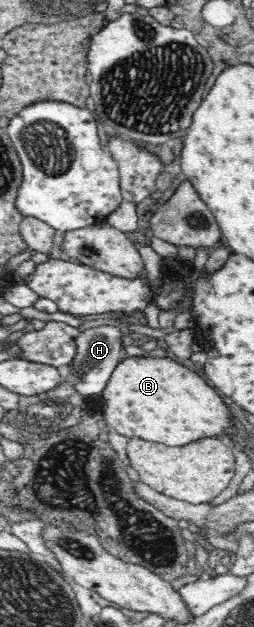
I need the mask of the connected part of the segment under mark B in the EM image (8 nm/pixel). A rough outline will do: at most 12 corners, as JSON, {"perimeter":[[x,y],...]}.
{"perimeter":[[170,357],[119,362],[116,433],[170,447],[235,434],[221,393]]}

